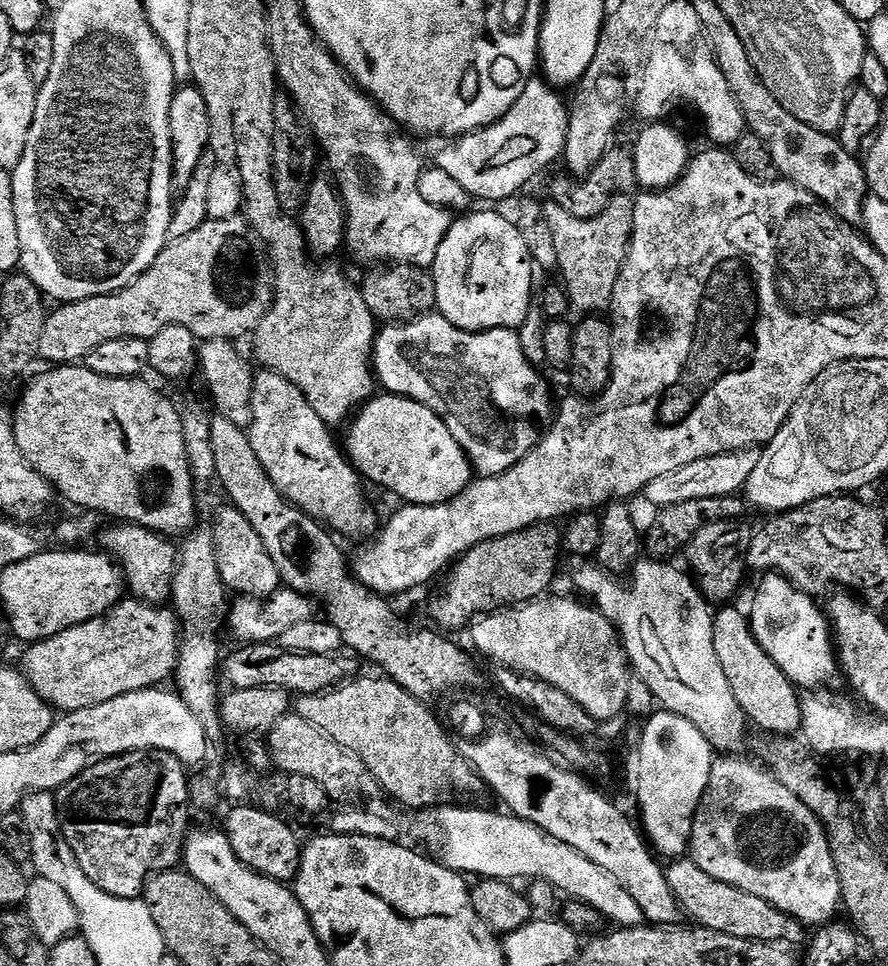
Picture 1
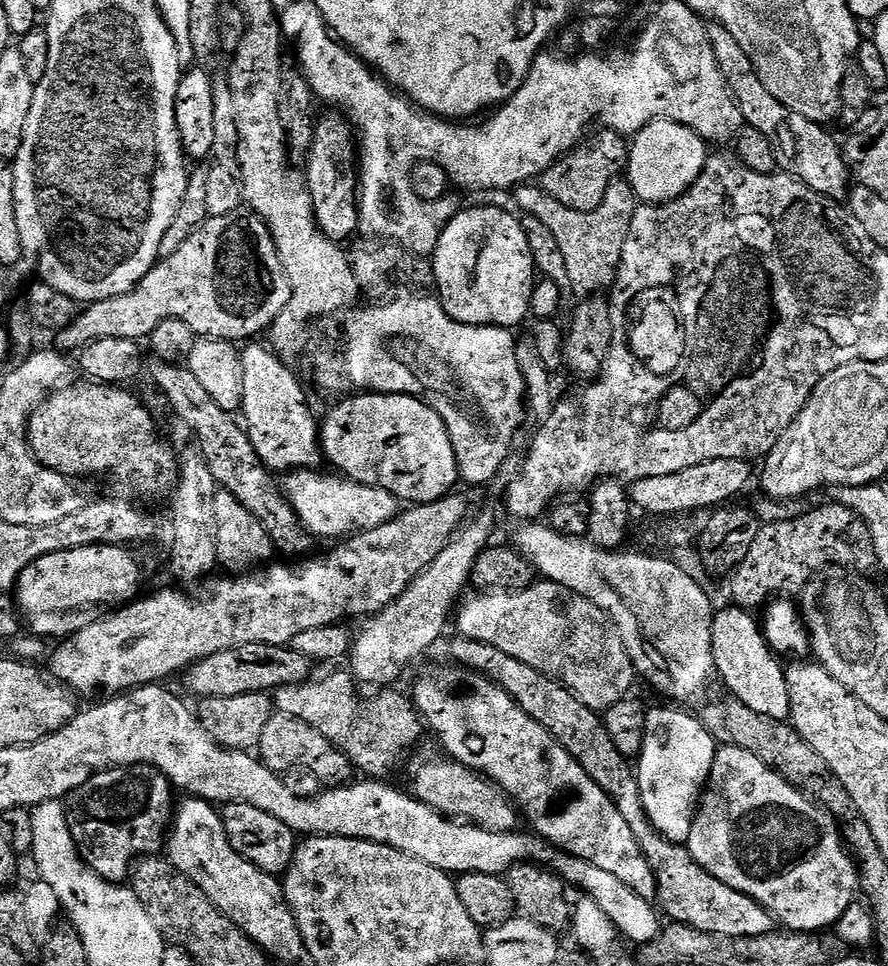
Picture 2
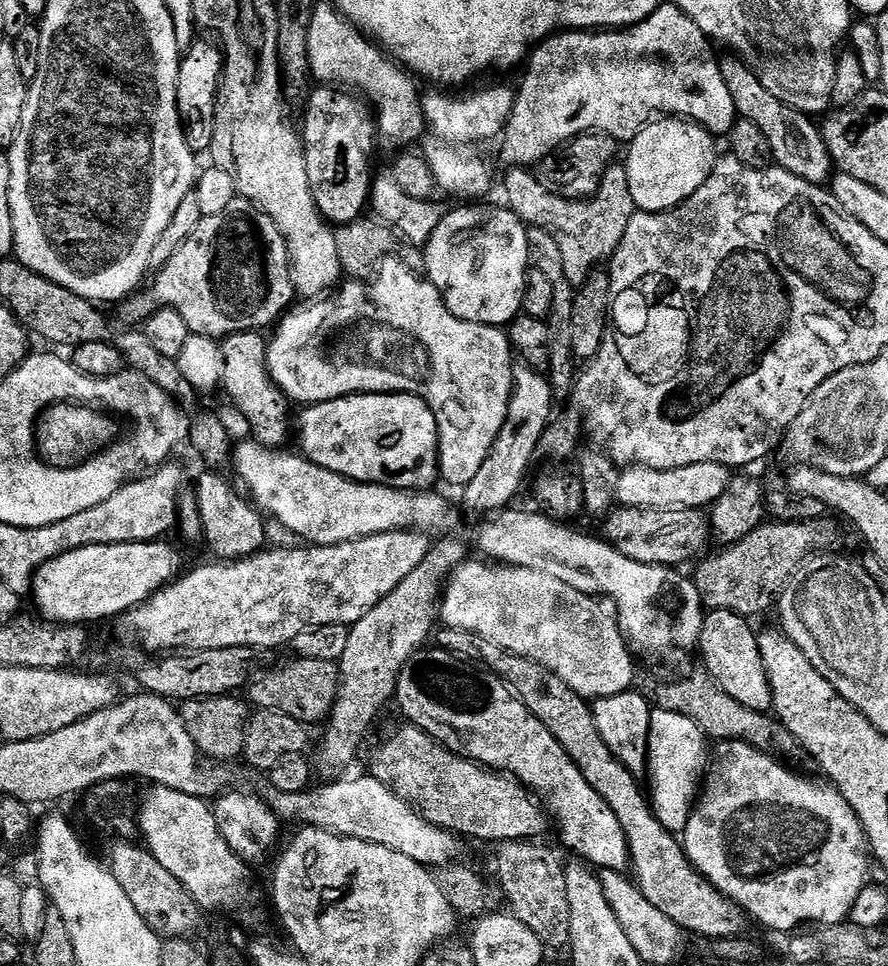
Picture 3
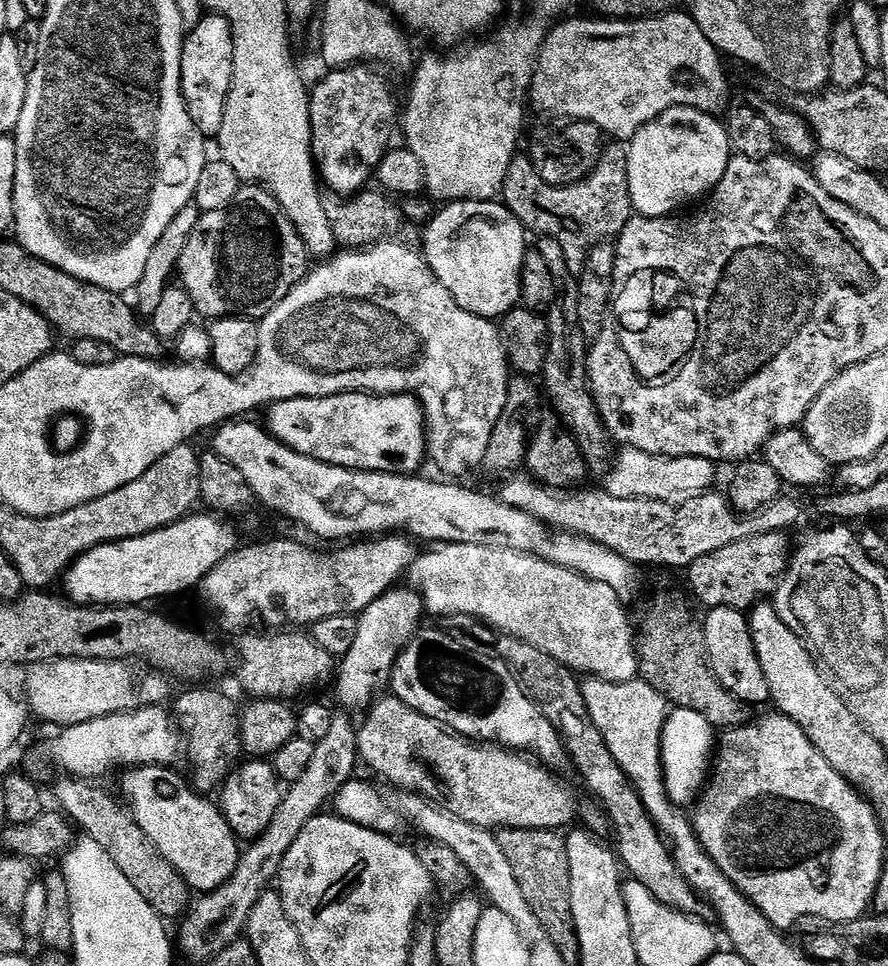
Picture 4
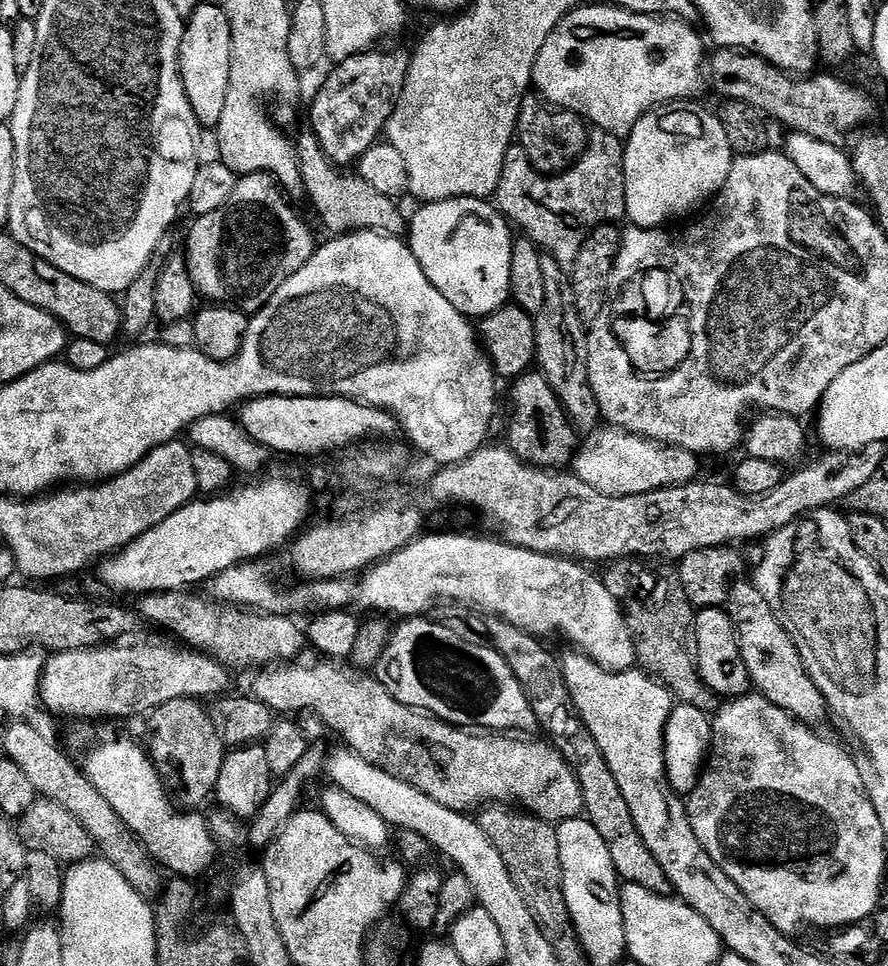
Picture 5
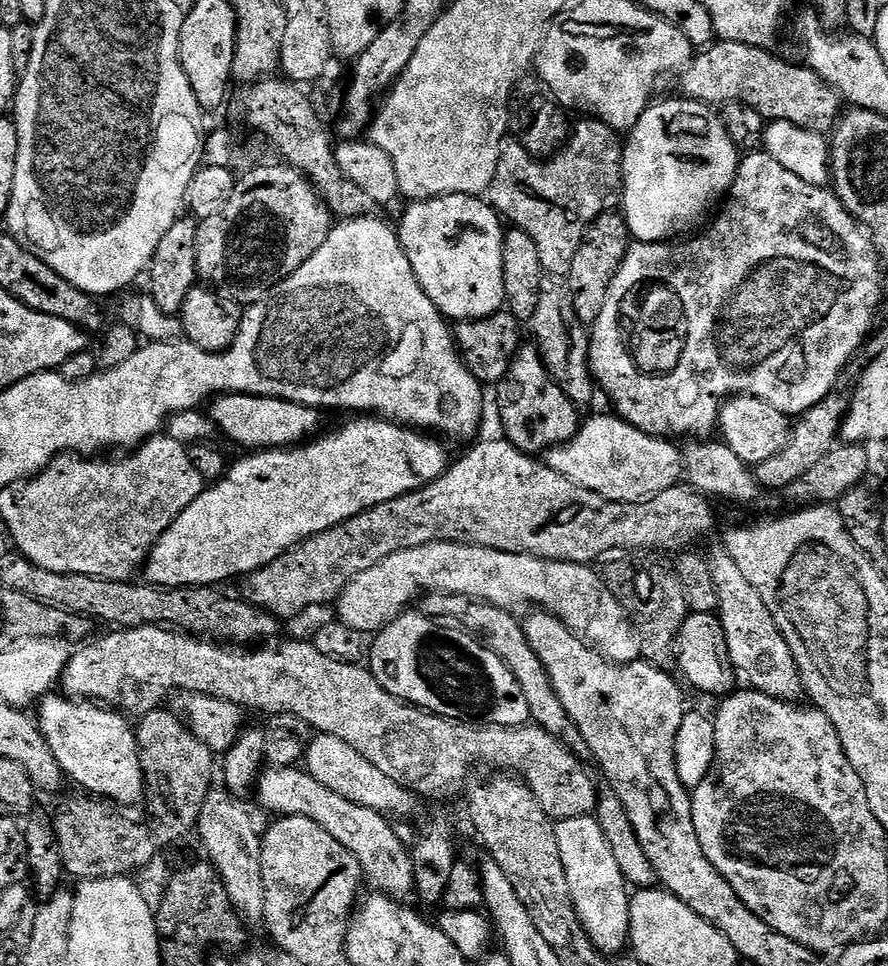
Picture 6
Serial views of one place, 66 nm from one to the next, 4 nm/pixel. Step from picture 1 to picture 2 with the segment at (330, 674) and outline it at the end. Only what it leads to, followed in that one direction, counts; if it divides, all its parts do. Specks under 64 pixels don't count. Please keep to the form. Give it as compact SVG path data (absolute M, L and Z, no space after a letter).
M247 644L218 650L187 669L188 688L196 698L234 698L238 694L254 694L275 690L290 684L301 684L313 675L313 661L283 644Z

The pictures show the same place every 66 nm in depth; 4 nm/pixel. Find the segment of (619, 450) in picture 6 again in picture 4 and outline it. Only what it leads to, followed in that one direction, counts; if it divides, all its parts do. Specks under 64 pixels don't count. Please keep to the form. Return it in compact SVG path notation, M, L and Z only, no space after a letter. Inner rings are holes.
M625 447L620 457L611 461L606 475L603 477L603 491L614 498L629 500L675 501L677 498L691 498L709 491L716 480L717 465L706 458L697 456L655 456L646 454L637 448ZM616 460L616 461L615 461ZM612 468L612 469L611 469ZM608 476L608 477L607 477ZM676 496L676 497L675 497Z

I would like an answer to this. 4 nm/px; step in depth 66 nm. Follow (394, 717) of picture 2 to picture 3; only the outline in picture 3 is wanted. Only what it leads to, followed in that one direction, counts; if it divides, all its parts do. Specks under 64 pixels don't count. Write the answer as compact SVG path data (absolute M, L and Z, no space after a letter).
M303 658L291 659L277 668L270 669L269 672L261 671L248 685L247 699L253 705L256 703L257 709L290 714L290 718L301 720L305 726L313 726L312 724L318 723L319 720L327 721L335 709L340 690L339 663Z

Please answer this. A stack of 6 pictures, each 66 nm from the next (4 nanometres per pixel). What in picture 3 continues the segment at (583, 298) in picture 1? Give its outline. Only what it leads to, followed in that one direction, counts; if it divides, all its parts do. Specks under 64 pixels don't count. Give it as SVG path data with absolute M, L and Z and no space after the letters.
M513 167L508 173L504 180L507 207L525 225L545 228L558 238L558 246L562 246L562 262L566 262L566 278L570 278L573 289L583 288L594 270L603 265L600 264L603 260L604 263L611 261L626 234L626 226L630 226L630 218L638 211L634 194L630 194L627 167L608 168L598 190L587 200L567 200L546 190L535 175L523 167Z

